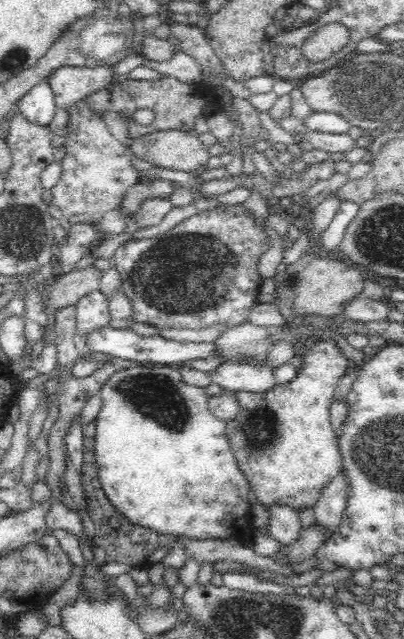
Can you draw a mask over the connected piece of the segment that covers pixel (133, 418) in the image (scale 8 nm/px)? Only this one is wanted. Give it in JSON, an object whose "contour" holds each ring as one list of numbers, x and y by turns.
{"contour":[[145,364,119,369,112,374,106,382,101,386,98,393,101,397,101,408,97,414,95,435,93,437,95,455,95,465,97,465,97,478,101,483,103,493,107,495,107,499,111,501,111,505,115,507,123,516,127,517,132,523,151,528,159,534,167,534,174,539,181,537,204,540,207,538,225,539,234,535,239,540,250,541,251,536,248,534,252,526,252,520,243,518,243,516,251,516,249,509,250,498,253,497,252,488,241,472,238,462,234,457,230,447,229,439,226,435,226,421,217,418,209,408,210,396,200,386,187,384,182,377,181,369,177,365,171,364]]}

